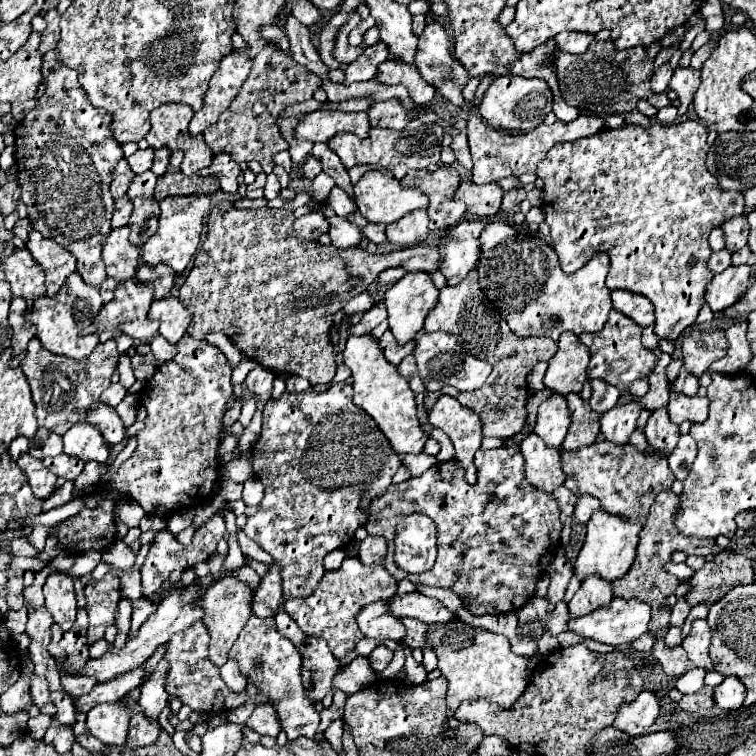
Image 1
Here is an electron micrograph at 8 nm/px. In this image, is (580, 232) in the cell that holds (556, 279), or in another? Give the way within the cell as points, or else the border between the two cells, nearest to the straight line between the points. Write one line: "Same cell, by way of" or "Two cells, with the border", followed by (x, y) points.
Two cells, with the border (548, 241), (550, 246), (553, 246), (553, 249), (557, 252), (561, 269), (565, 273), (571, 274), (578, 271), (600, 252), (607, 253), (610, 262)

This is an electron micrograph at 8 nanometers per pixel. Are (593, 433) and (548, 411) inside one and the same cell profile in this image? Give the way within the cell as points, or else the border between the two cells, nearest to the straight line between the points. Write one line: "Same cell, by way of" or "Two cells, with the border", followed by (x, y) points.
Two cells, with the border (560, 448), (563, 444), (563, 441), (565, 440), (565, 437), (567, 436), (572, 419), (572, 414), (570, 414), (568, 402), (566, 402), (566, 396)

